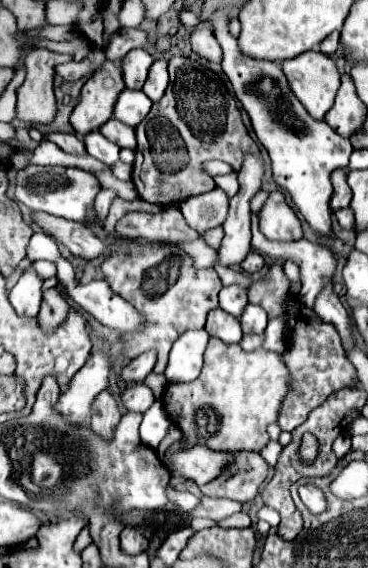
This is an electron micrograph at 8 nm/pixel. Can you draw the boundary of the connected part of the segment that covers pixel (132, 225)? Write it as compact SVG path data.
M178 208L160 210L158 214L148 212L128 212L118 224L116 224L116 236L118 238L148 238L148 240L170 240L170 242L182 242L182 240L194 240L204 238L214 246L220 248L220 242L224 238L222 228L208 230L206 234L198 234L192 230L182 212Z

